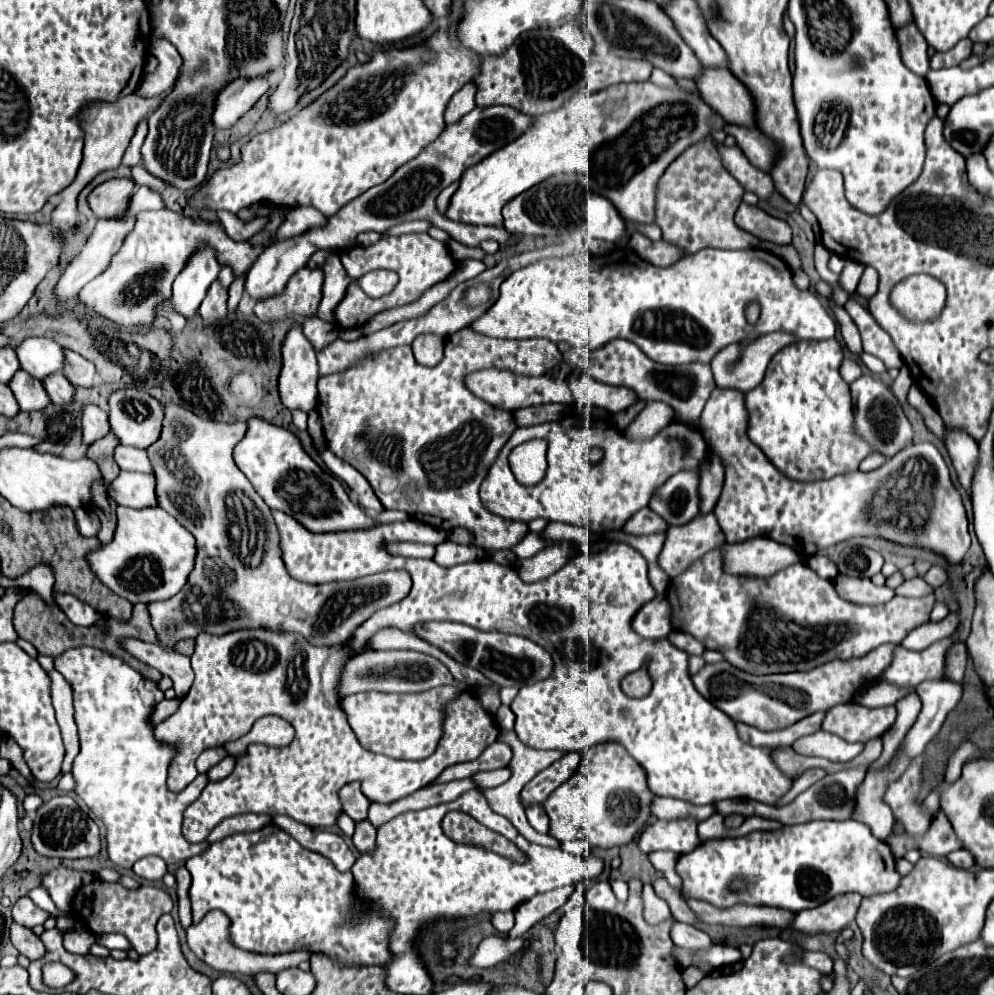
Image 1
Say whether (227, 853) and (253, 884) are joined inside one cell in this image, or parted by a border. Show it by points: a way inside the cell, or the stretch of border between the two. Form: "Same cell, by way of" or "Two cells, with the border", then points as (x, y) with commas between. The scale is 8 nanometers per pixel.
Same cell, by way of (240, 868)

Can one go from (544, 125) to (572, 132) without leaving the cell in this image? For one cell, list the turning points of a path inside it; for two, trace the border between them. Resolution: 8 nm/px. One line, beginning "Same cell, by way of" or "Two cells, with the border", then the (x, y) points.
Same cell, by way of (553, 136), (572, 137)

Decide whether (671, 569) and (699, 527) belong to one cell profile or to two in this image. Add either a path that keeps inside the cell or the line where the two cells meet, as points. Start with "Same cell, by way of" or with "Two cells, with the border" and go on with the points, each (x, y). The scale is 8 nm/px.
Same cell, by way of (677, 540)

